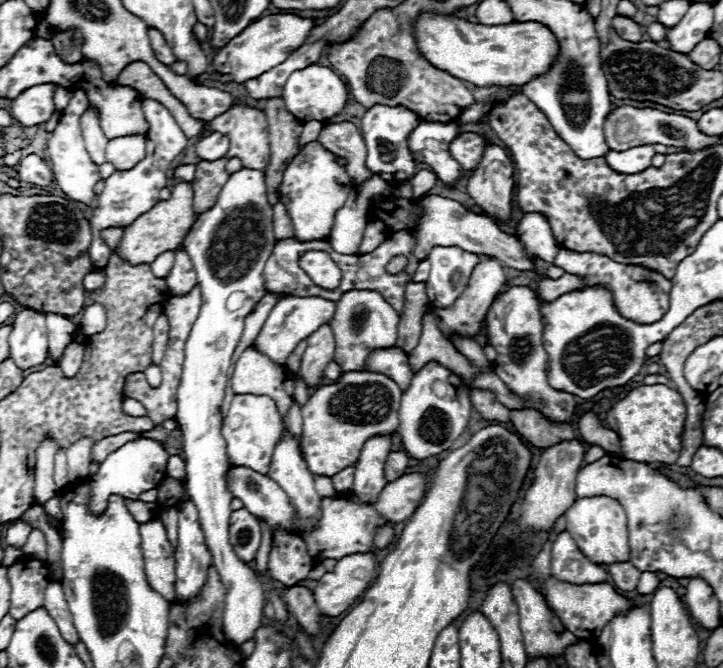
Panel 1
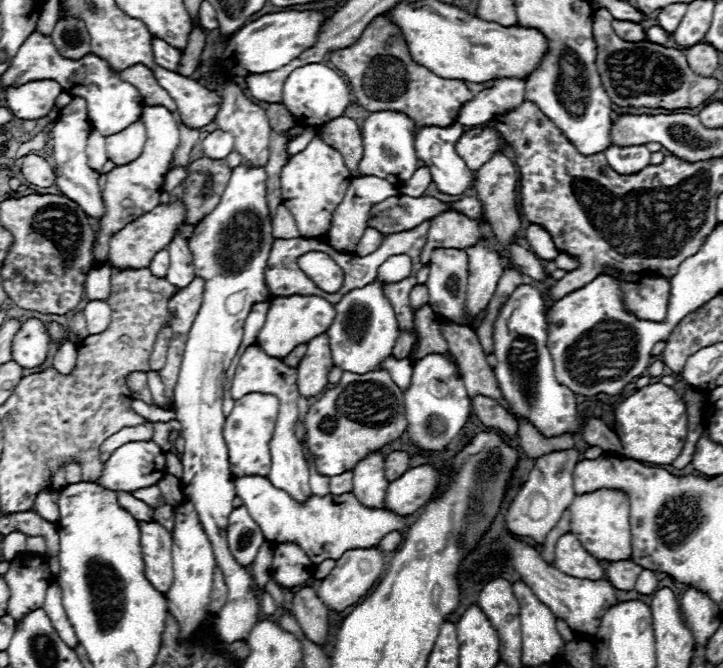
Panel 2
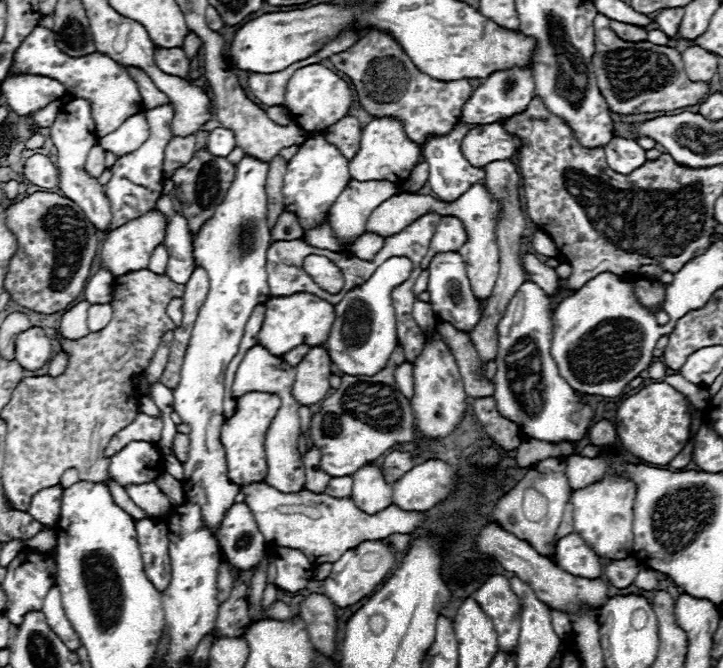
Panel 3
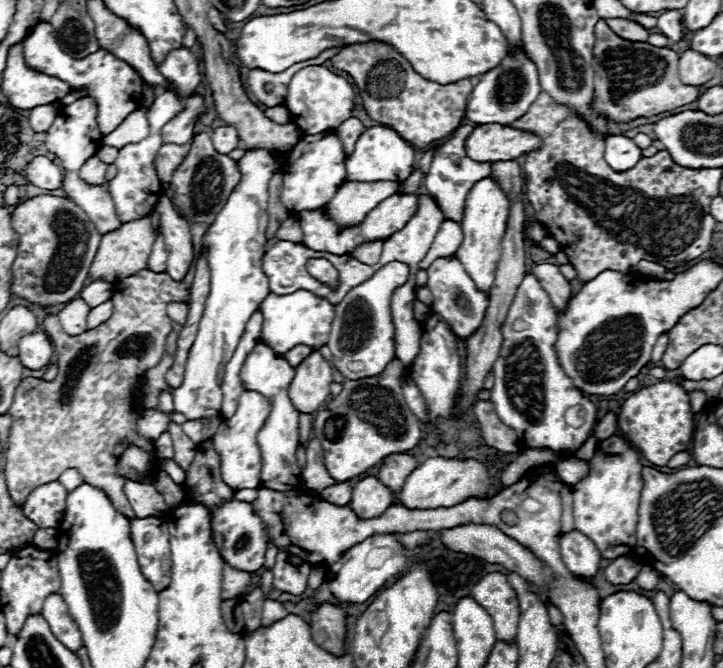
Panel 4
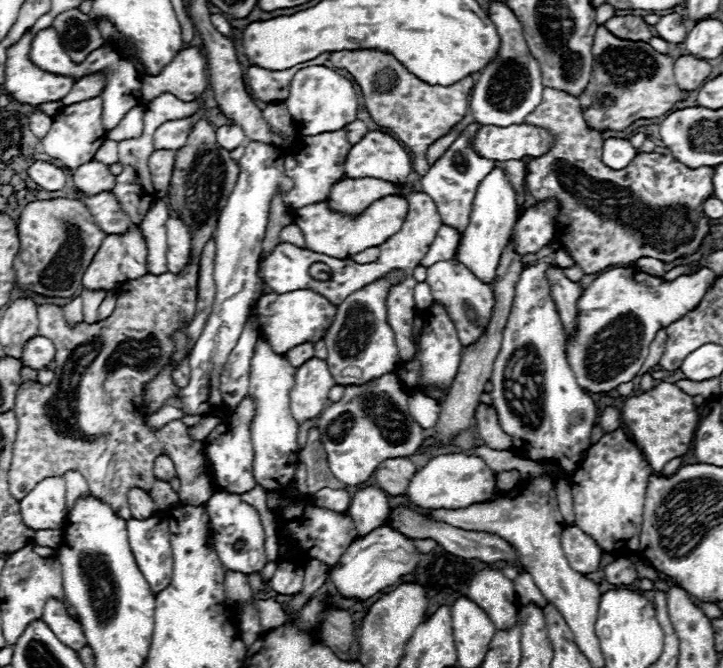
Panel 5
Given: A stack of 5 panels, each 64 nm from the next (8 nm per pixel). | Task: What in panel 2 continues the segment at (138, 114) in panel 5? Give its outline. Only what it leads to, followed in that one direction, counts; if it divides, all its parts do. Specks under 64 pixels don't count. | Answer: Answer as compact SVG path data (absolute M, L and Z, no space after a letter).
M142 120L138 124L132 124L130 128L114 134L114 136L106 136L108 160L112 160L116 166L136 160L142 154L146 138L148 138L146 126Z

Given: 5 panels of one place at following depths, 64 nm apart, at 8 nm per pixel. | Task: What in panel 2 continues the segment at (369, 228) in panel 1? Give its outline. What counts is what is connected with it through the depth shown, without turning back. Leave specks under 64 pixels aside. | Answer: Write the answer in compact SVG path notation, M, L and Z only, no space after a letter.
M368 228L362 236L362 240L358 242L358 248L356 248L356 254L358 256L368 256L370 252L374 252L380 244L382 244L384 236L376 230L376 228Z

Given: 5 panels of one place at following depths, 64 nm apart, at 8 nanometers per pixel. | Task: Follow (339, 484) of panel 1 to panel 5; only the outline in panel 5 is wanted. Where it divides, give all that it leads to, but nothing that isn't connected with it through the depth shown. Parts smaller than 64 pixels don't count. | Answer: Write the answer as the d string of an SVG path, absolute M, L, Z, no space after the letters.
M322 488L320 492L312 494L314 504L322 508L330 508L334 512L346 512L350 506L350 494L346 488L342 490L332 490L332 488Z

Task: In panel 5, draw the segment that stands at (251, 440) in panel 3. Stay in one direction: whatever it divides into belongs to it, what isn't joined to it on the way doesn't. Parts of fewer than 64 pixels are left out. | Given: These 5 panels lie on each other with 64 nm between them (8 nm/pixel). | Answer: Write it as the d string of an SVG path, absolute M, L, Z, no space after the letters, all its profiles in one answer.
M244 396L242 402L238 404L238 408L234 410L234 414L228 416L222 424L218 424L212 430L212 434L204 440L206 456L214 464L216 484L224 492L242 494L242 492L248 492L248 490L252 490L256 486L256 478L254 478L254 472L252 472L252 466L254 466L254 448L252 448L252 440L250 440L250 426L252 426L254 414L256 414L256 402L254 402L254 398L252 396Z

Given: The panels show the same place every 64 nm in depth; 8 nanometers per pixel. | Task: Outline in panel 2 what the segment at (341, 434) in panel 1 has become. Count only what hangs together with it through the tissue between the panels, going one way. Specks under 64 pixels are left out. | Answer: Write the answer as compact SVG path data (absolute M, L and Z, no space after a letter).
M344 372L340 384L322 392L318 400L310 404L304 418L304 448L308 456L314 456L314 466L320 474L338 476L352 470L370 450L384 448L400 438L406 430L406 418L402 412L404 392L392 382L388 372Z

